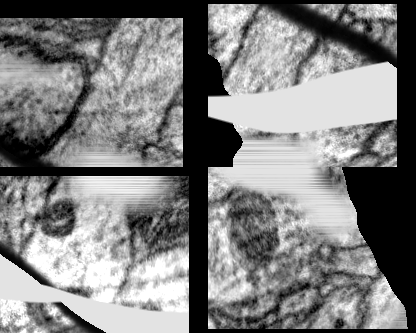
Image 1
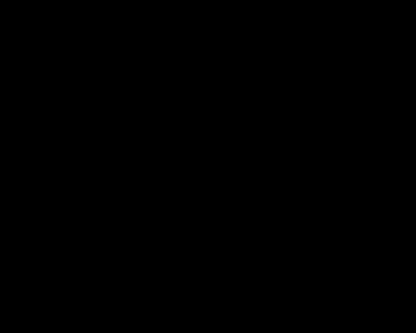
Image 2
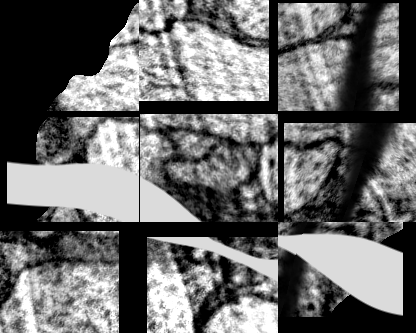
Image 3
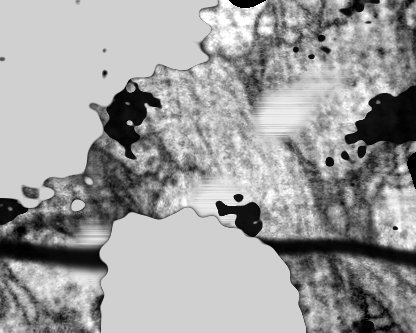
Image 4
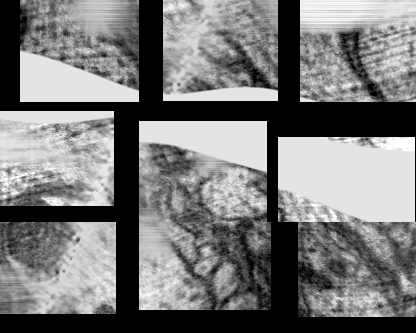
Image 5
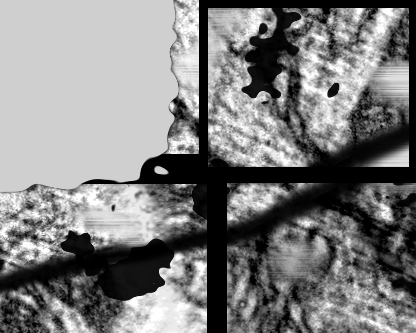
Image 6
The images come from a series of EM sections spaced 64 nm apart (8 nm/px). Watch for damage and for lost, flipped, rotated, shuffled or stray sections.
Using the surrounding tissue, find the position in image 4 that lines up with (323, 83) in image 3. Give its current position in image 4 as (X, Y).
(269, 188)

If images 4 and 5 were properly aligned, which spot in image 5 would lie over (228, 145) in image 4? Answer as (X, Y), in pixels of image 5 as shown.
(319, 85)

